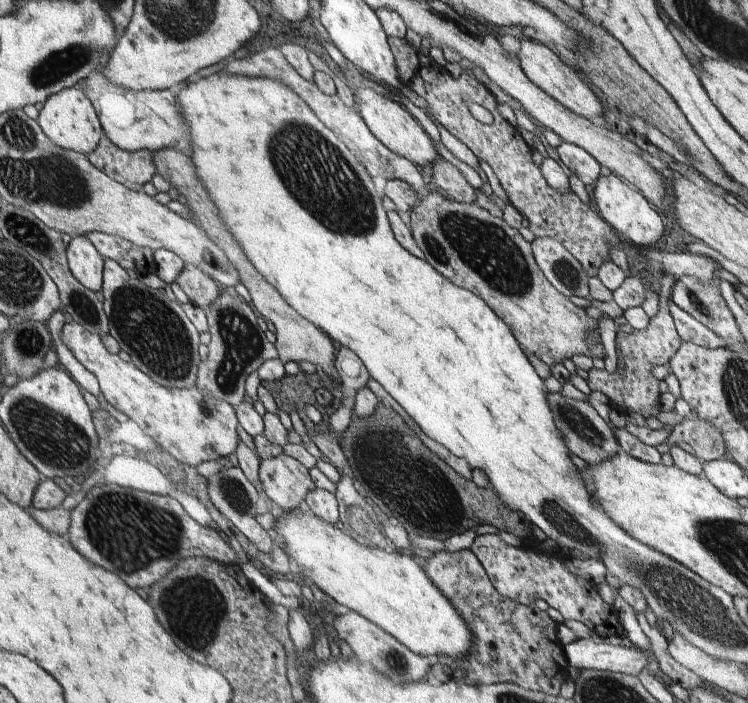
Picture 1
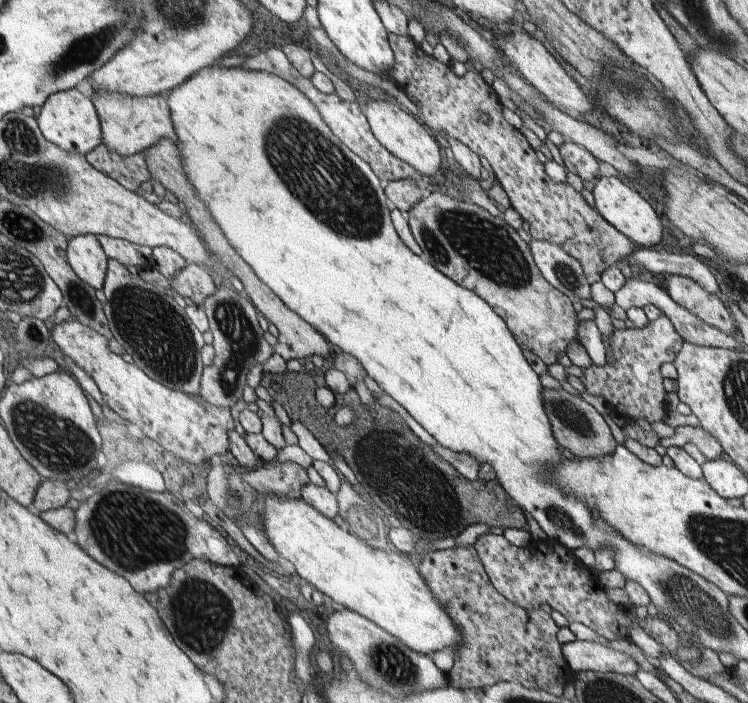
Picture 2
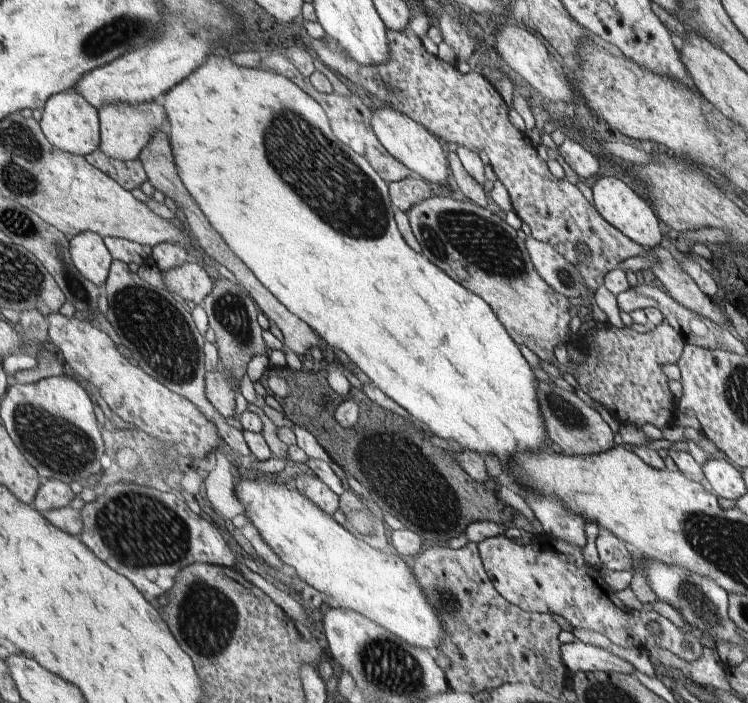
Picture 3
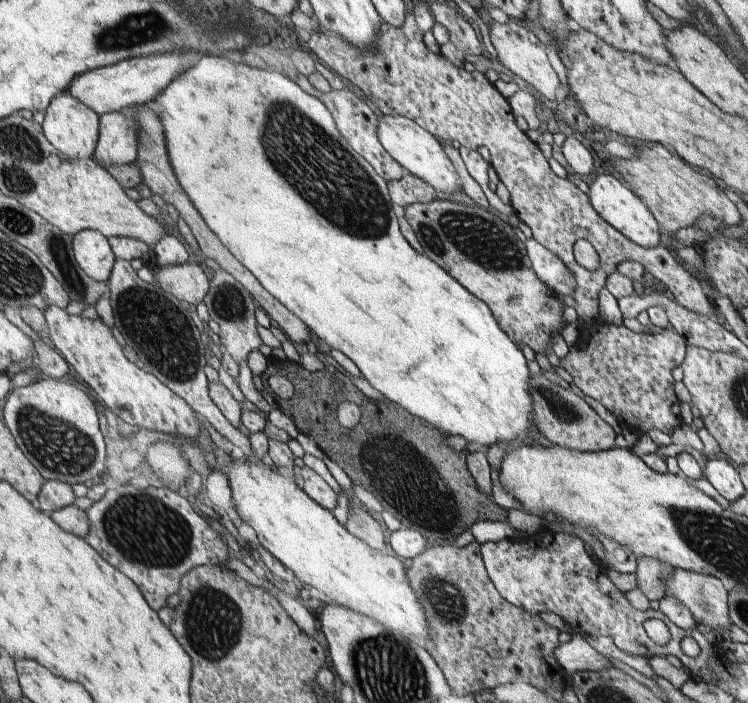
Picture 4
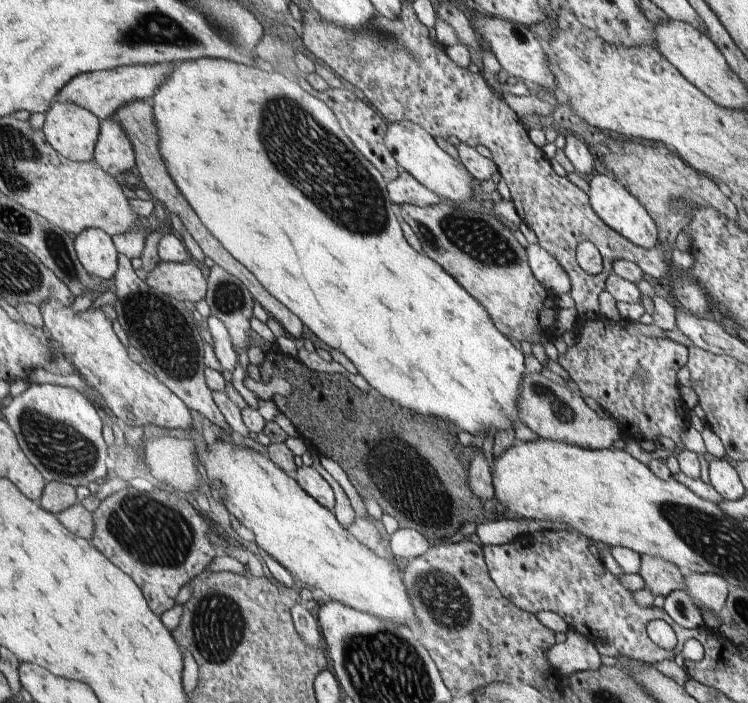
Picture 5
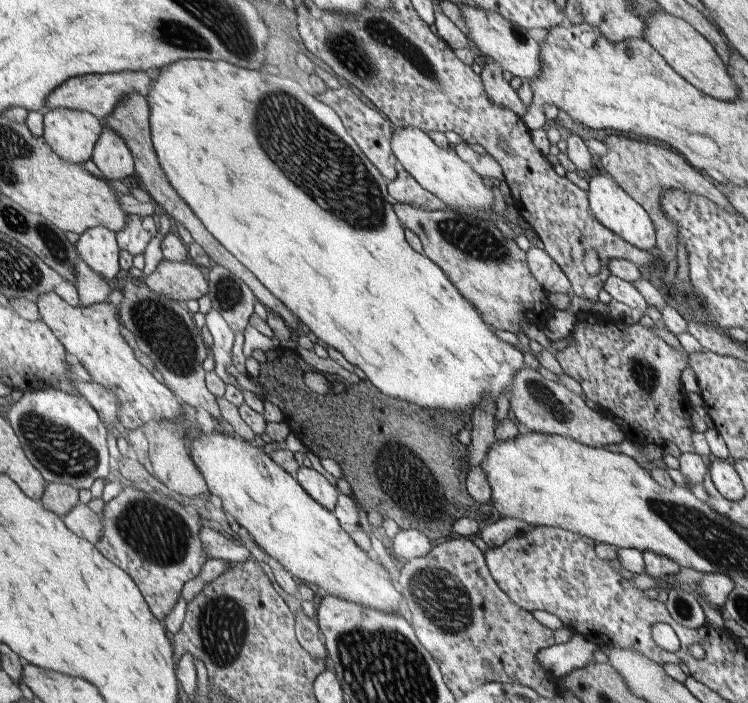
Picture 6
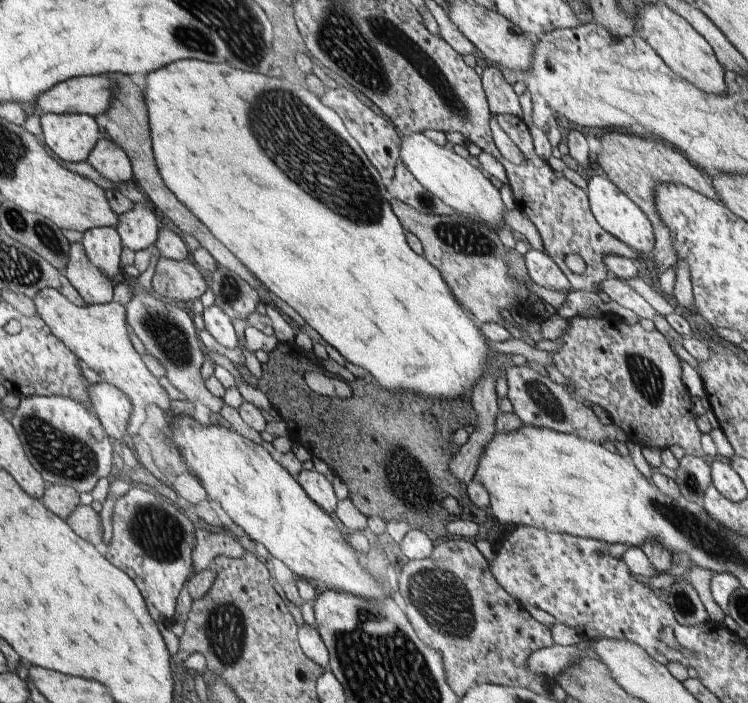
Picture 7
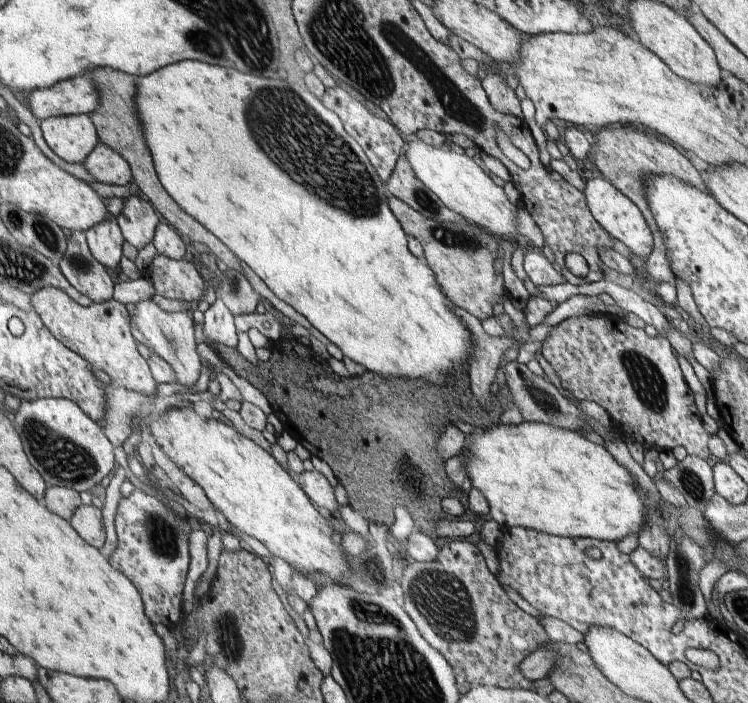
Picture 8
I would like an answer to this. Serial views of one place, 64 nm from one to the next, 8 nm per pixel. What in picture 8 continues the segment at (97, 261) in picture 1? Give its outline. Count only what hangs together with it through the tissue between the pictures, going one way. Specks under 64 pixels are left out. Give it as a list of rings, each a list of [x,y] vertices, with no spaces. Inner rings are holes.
[[[111,215],[108,220],[85,231],[92,256],[110,271],[118,266],[126,241],[116,217]]]

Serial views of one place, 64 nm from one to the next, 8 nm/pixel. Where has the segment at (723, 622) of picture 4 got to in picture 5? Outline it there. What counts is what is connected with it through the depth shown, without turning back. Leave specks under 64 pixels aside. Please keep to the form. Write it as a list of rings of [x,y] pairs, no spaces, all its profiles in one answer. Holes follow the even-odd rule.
[[[691,573],[683,576],[686,594],[692,598],[700,612],[710,608],[716,616],[726,604],[729,587],[727,580],[716,574]]]

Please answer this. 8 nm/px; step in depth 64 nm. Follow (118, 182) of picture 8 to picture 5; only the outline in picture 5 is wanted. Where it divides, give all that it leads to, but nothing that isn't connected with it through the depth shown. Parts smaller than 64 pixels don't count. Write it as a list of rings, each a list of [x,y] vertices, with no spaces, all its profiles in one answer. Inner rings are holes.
[[[112,117],[100,122],[101,134],[93,160],[115,179],[125,173],[134,172],[136,153],[126,130],[117,120],[112,120]]]

